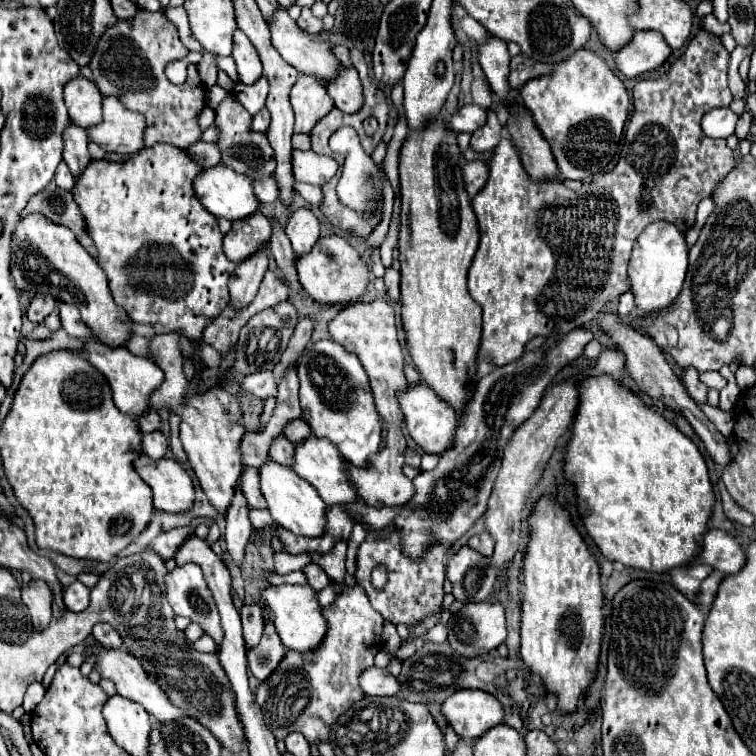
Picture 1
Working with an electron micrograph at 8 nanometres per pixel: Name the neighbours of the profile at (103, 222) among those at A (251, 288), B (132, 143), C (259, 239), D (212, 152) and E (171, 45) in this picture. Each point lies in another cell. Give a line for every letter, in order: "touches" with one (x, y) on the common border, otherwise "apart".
A: touches (227, 285)
B: touches (135, 153)
C: touches (225, 253)
D: touches (193, 158)
E: touches (166, 143)

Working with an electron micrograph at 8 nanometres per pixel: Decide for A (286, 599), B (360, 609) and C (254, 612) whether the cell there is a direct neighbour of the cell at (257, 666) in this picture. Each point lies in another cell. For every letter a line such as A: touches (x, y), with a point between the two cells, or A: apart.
A: touches (278, 634)
B: touches (276, 668)
C: touches (261, 635)

